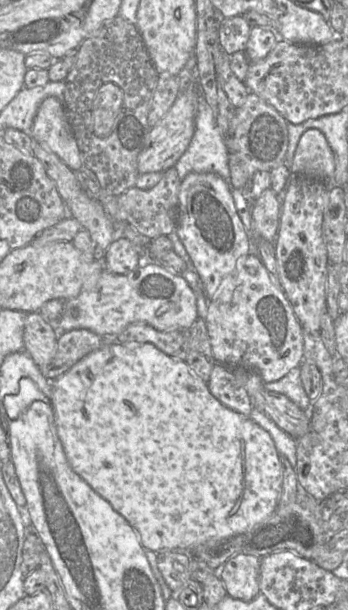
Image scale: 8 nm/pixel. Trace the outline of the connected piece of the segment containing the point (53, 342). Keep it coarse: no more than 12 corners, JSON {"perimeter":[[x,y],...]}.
{"perimeter":[[39,311],[27,313],[24,350],[41,369],[59,332]]}

